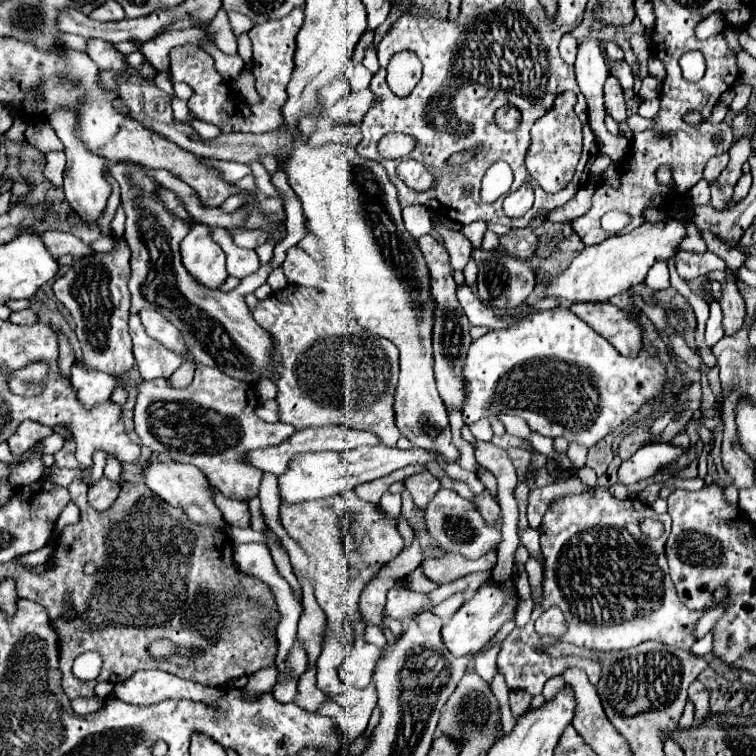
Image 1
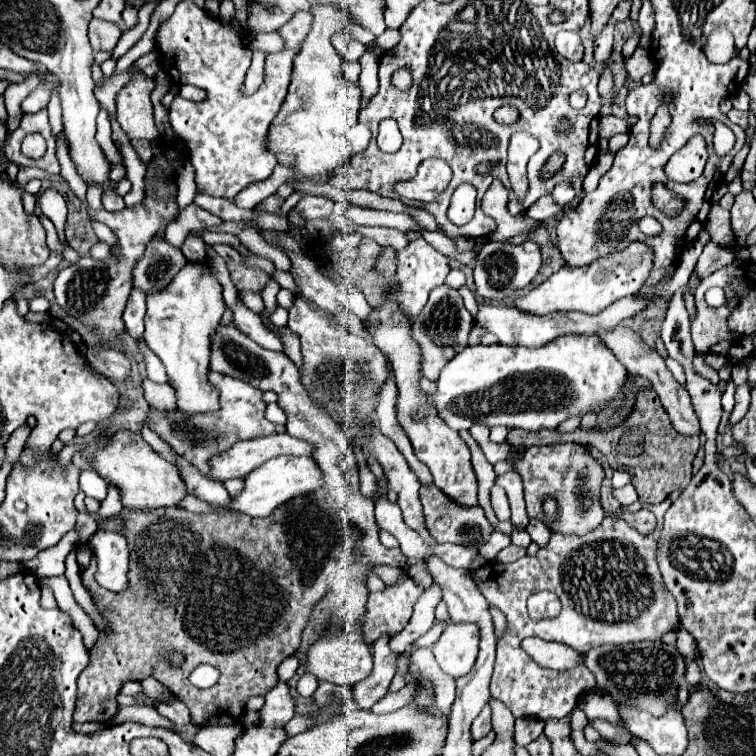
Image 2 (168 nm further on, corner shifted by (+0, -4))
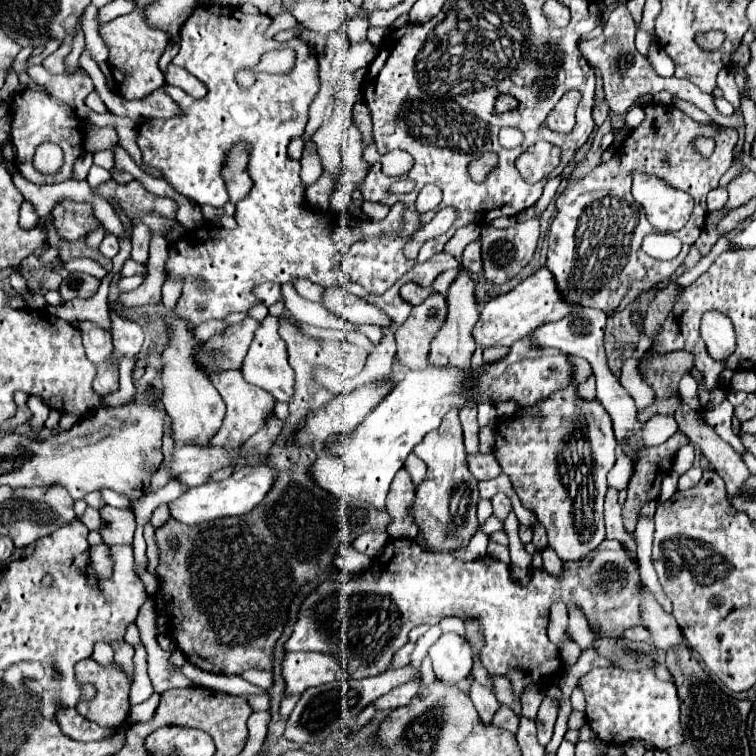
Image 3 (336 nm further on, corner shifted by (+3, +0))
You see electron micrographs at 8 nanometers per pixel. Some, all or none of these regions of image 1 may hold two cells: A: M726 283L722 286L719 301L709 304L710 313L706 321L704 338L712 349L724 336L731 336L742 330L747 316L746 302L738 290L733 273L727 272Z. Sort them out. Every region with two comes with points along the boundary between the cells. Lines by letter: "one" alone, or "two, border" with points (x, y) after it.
A: two, border (719, 301), (718, 304), (723, 315), (721, 321), (722, 330), (725, 335)

